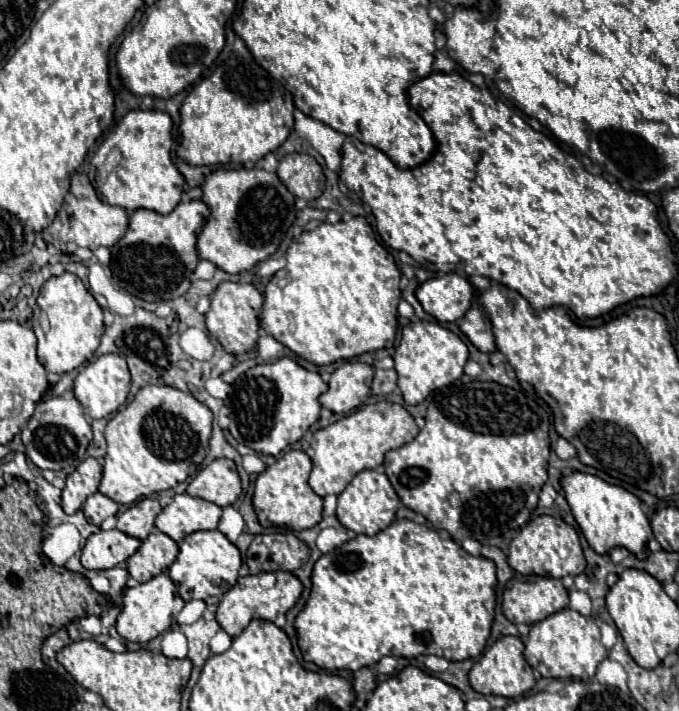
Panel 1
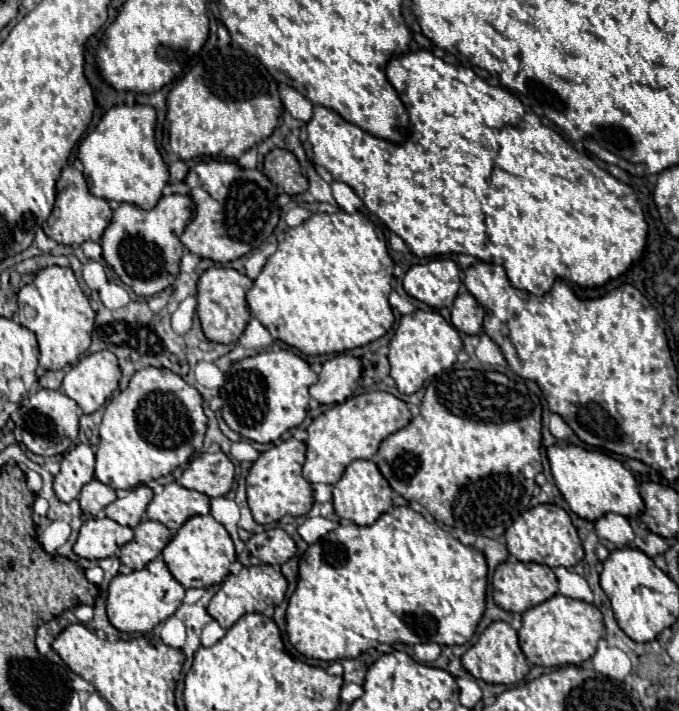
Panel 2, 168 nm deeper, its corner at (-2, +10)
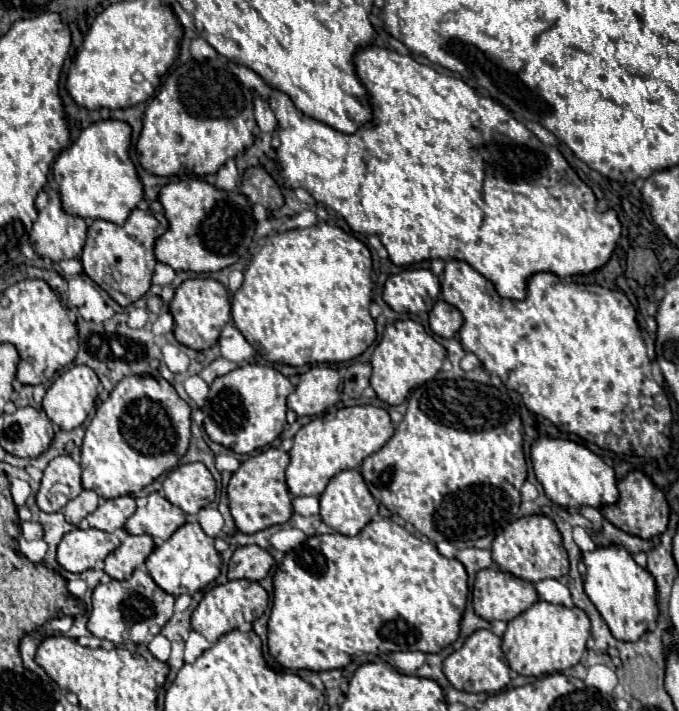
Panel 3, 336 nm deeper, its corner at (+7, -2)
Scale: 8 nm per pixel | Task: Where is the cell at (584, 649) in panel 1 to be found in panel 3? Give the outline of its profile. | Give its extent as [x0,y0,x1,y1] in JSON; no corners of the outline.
[502,602,590,676]

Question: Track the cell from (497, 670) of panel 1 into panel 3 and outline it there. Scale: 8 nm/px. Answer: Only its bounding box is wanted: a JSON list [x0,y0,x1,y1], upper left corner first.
[444,630,510,694]

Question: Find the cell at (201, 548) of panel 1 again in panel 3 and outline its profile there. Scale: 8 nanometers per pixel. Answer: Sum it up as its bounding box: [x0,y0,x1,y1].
[146,522,222,596]

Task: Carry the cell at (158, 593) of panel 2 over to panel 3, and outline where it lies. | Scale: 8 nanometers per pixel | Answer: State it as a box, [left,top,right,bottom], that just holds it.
[88,568,174,644]

